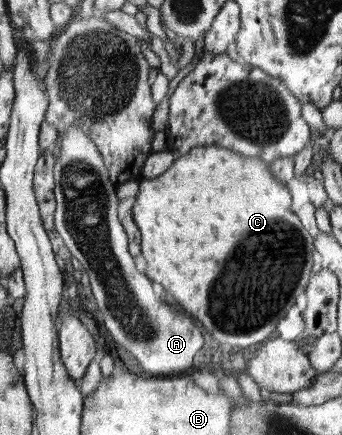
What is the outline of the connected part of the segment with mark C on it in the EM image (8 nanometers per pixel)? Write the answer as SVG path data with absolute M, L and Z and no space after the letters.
M207 145L193 148L184 155L176 155L173 164L160 177L140 181L139 192L132 206L132 215L141 233L141 250L147 261L145 274L154 283L165 286L165 290L169 290L172 303L183 306L187 313L197 318L215 340L231 344L233 348L249 348L251 344L267 341L276 334L275 326L291 300L290 295L299 282L305 262L309 261L305 254L315 248L311 233L303 226L296 213L291 211L293 198L289 188L283 183L281 179L274 177L269 164L261 158L246 157L225 147Z

